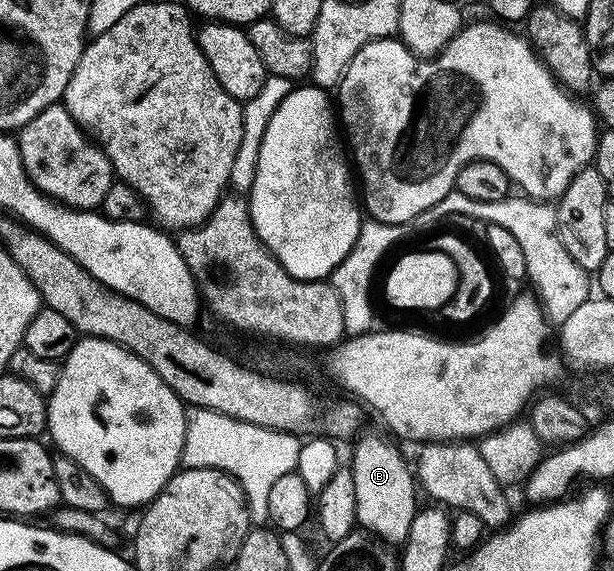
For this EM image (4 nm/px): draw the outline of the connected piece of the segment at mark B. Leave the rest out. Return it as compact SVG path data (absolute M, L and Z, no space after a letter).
M365 431L355 441L357 446L353 449L351 462L355 479L355 515L357 525L364 532L372 533L390 547L397 547L404 543L411 531L411 523L419 508L419 486L410 462L408 465L401 454L402 446L381 433Z

